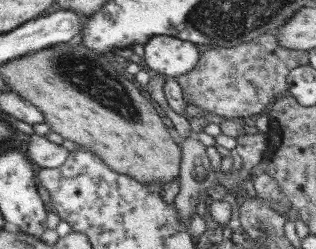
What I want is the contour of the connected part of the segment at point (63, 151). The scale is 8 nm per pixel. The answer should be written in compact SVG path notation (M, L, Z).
M35 134L29 143L27 154L30 155L37 168L42 170L59 168L65 165L71 152L62 144L56 144L45 136Z

